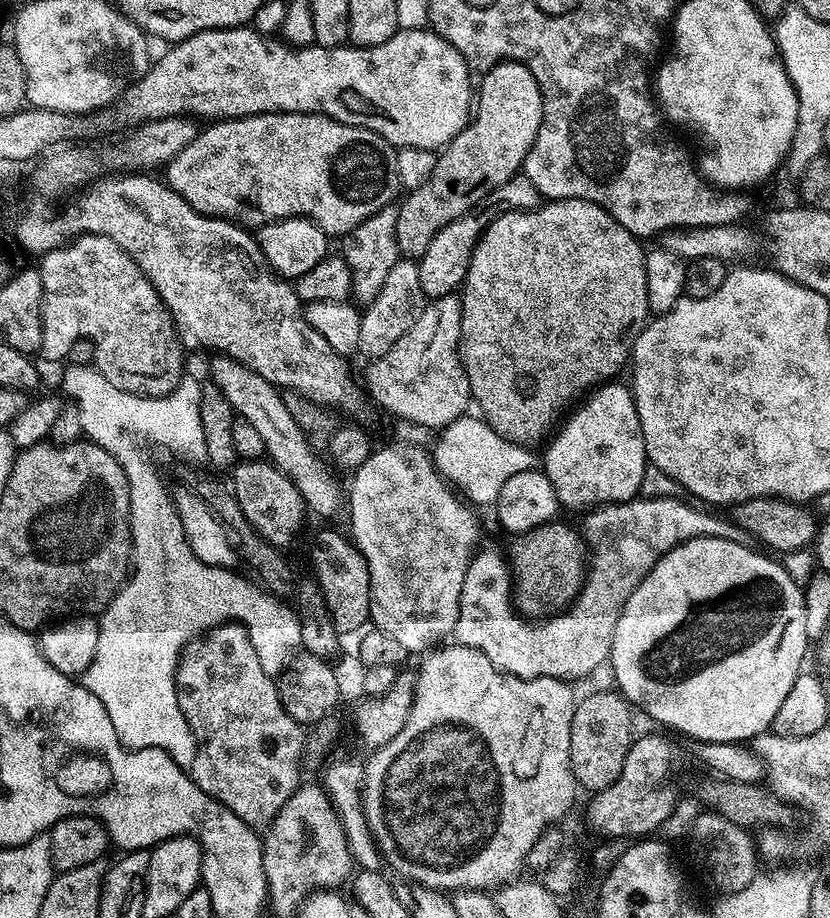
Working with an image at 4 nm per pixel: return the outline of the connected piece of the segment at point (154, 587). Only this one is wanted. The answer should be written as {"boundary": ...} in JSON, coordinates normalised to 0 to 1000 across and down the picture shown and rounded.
{"boundary":[[[214,558],[207,562],[207,573],[202,575],[200,582],[202,582],[200,588],[159,588],[157,626],[145,637],[143,643],[140,644],[140,648],[136,649],[130,661],[119,668],[118,679],[120,685],[118,686],[118,708],[113,708],[113,721],[108,721],[108,725],[101,732],[99,744],[104,752],[108,752],[108,756],[113,756],[113,760],[118,760],[118,765],[123,765],[123,769],[128,769],[128,778],[133,778],[133,786],[140,793],[142,804],[151,815],[155,817],[166,815],[194,815],[200,821],[205,821],[205,826],[216,837],[227,839],[230,838],[234,826],[236,825],[236,805],[224,786],[224,782],[219,778],[219,773],[214,769],[214,756],[212,755],[212,729],[217,725],[219,711],[223,707],[237,695],[245,694],[248,690],[257,687],[269,680],[292,680],[298,688],[298,693],[301,695],[302,703],[306,704],[307,711],[311,714],[311,721],[314,722],[317,732],[322,736],[331,737],[342,729],[342,724],[346,723],[347,718],[361,706],[361,683],[359,682],[359,673],[357,672],[355,666],[348,659],[346,662],[342,659],[346,657],[341,653],[323,648],[316,639],[310,638],[302,631],[299,631],[300,633],[293,632],[287,625],[288,622],[245,614],[230,601],[225,586],[220,582],[219,569],[217,568]]]}

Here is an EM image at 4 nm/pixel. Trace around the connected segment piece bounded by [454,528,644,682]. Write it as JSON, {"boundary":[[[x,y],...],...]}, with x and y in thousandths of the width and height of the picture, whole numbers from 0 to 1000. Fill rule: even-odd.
{"boundary":[[[718,575],[718,599],[711,603],[711,618],[702,629],[701,639],[688,655],[689,663],[686,667],[676,666],[673,669],[645,675],[628,670],[619,657],[619,623],[610,606],[596,601],[593,597],[586,598],[584,601],[575,600],[565,612],[560,633],[557,634],[555,654],[547,687],[548,696],[583,712],[596,728],[602,729],[604,732],[611,732],[613,736],[623,736],[630,741],[661,736],[669,741],[694,743],[698,736],[708,736],[727,723],[729,727],[730,720],[737,714],[737,696],[740,686],[745,682],[745,673],[754,656],[770,638],[766,632],[771,635],[776,633],[771,627],[766,627],[766,623],[761,623],[761,610],[752,610],[752,606],[761,606],[761,601],[747,601],[747,580],[737,580],[737,575],[733,575],[733,580],[728,580],[728,575]],[[723,584],[728,584],[733,593],[723,593]],[[723,597],[742,597],[742,601],[737,601],[742,610],[737,610],[733,601],[723,601]]]}

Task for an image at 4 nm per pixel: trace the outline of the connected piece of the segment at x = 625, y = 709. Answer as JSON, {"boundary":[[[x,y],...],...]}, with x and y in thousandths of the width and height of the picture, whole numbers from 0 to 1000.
{"boundary":[[[746,753],[713,754],[694,764],[692,782],[687,786],[687,830],[695,855],[708,865],[730,861],[749,843],[754,821],[764,805],[761,797],[763,768]]]}

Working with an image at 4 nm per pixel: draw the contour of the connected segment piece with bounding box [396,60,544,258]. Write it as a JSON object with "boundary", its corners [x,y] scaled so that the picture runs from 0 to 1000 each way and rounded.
{"boundary":[[[604,65],[576,87],[576,99],[571,105],[571,121],[564,136],[548,148],[527,169],[520,193],[508,203],[495,206],[487,219],[481,219],[477,232],[477,263],[483,280],[505,281],[513,277],[513,268],[523,264],[528,251],[533,251],[547,237],[557,237],[567,227],[587,219],[588,212],[600,203],[608,200],[617,192],[630,184],[631,173],[648,150],[648,142],[655,132],[655,108],[651,101],[643,81],[634,72],[618,65]]]}

